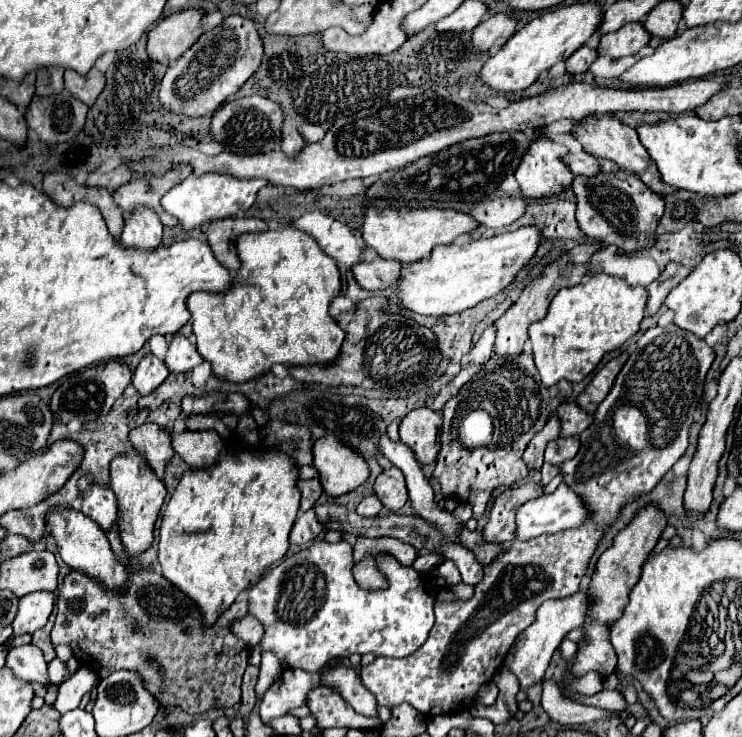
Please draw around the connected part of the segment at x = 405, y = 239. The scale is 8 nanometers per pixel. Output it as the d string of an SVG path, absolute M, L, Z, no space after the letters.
M373 206L367 208L363 220L363 240L369 248L377 250L381 258L393 258L403 264L411 264L413 260L423 260L429 256L431 248L439 244L451 244L457 236L473 232L479 222L465 212L441 210L441 208L425 208L425 210L407 210L407 208L385 208L377 210Z

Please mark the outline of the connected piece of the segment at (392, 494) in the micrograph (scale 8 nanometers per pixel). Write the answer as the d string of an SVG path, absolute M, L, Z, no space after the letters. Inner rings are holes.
M391 466L389 470L383 470L373 484L373 492L381 500L385 508L391 512L397 512L407 502L407 486L403 472L397 466Z

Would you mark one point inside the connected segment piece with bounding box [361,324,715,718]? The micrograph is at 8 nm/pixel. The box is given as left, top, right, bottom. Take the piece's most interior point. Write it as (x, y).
(641, 429)

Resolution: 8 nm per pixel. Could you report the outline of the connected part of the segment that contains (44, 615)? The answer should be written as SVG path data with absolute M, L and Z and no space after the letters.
M31 592L19 598L19 612L13 620L13 638L23 634L33 634L43 628L55 606L55 594L51 592Z

